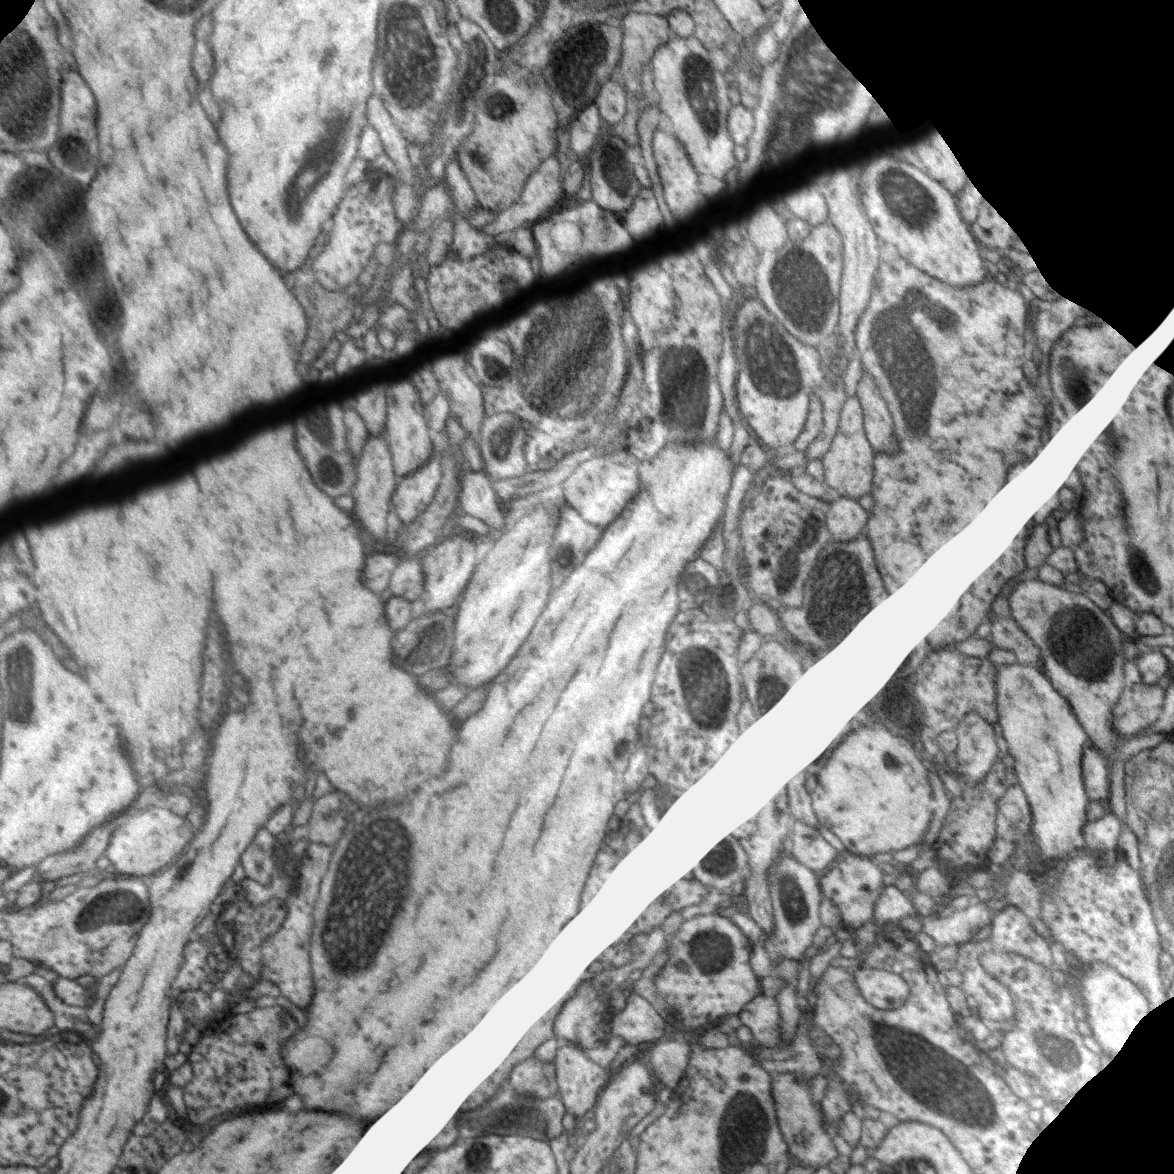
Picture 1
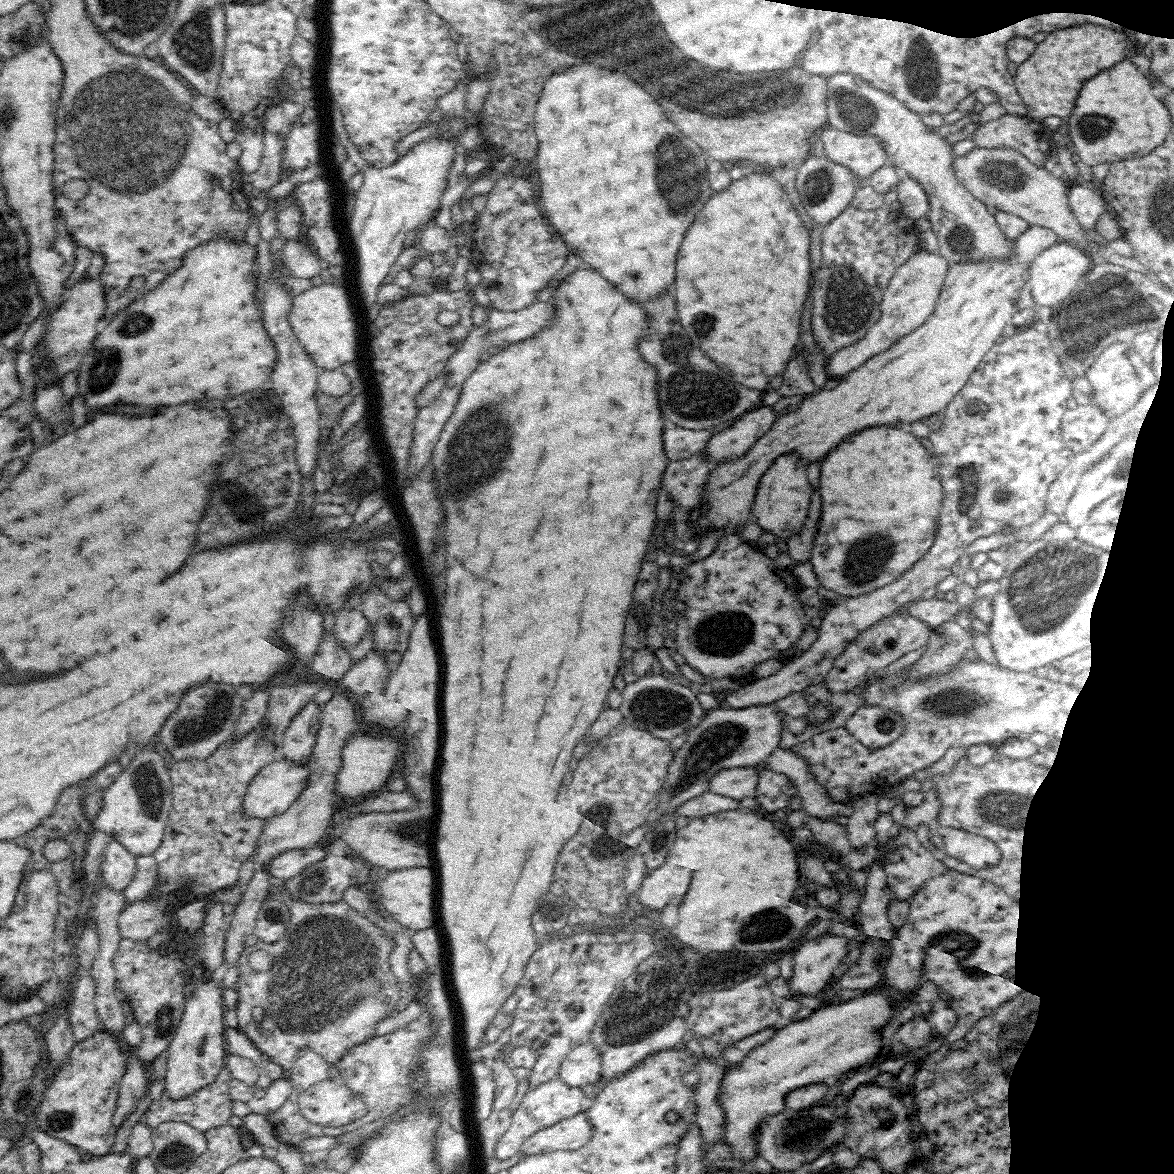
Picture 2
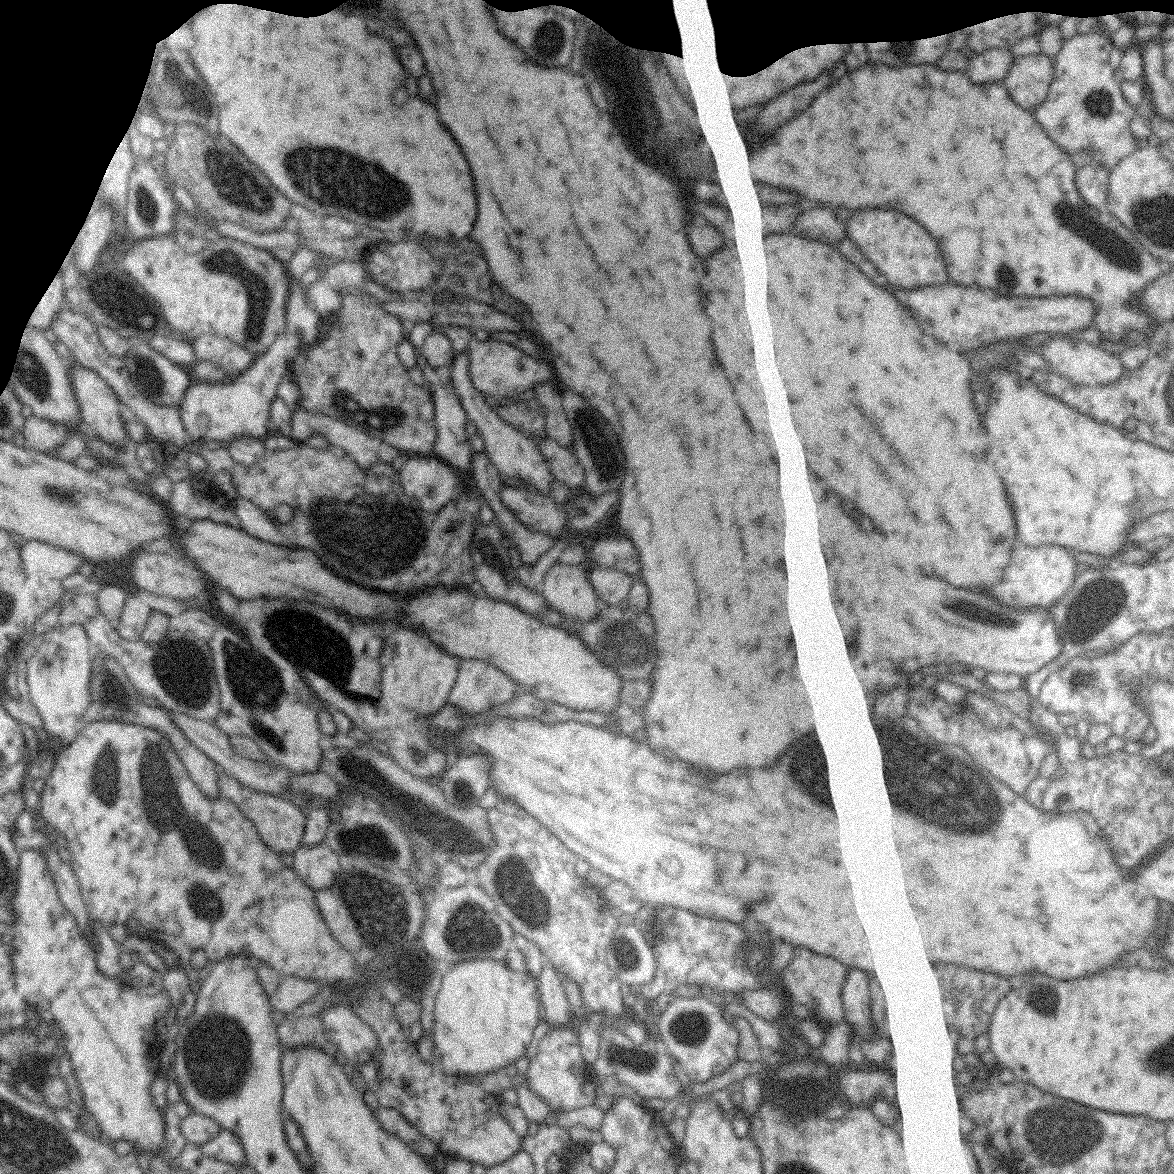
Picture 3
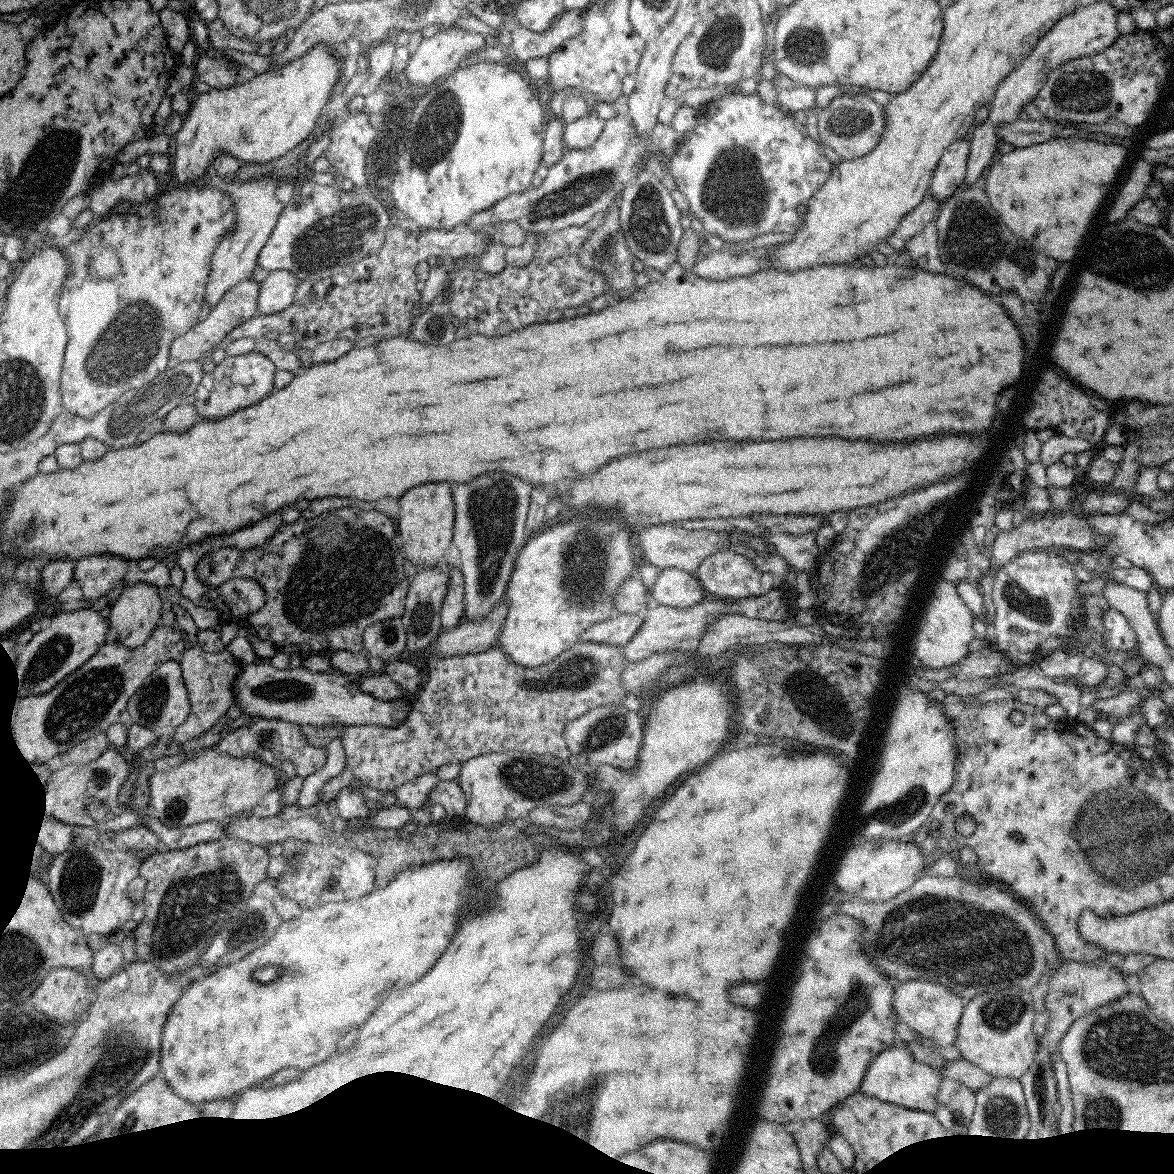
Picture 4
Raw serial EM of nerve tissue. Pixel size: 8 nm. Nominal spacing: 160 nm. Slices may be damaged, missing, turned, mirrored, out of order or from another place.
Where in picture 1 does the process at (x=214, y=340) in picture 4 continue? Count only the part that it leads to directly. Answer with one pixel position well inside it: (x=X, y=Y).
(x=848, y=467)

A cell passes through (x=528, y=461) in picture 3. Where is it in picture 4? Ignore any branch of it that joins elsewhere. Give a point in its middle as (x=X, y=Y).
(x=562, y=579)

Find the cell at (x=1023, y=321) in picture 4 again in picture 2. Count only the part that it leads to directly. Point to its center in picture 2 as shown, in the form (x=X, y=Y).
(x=503, y=327)

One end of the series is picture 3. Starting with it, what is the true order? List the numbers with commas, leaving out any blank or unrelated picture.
3, 1, 2, 4

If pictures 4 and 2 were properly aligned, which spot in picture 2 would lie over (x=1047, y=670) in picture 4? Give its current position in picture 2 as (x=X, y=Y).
(x=285, y=214)

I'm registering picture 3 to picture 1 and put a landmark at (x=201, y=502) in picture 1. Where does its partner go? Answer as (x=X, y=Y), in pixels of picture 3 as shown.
(x=739, y=407)

